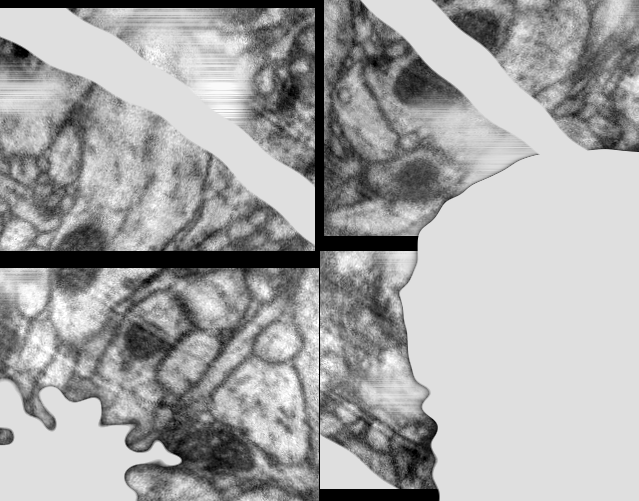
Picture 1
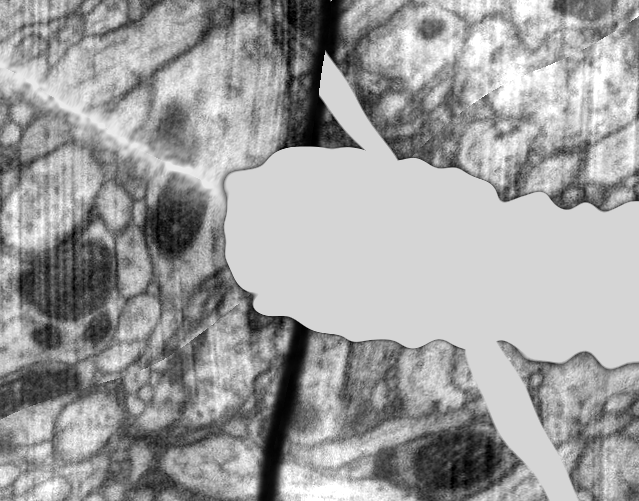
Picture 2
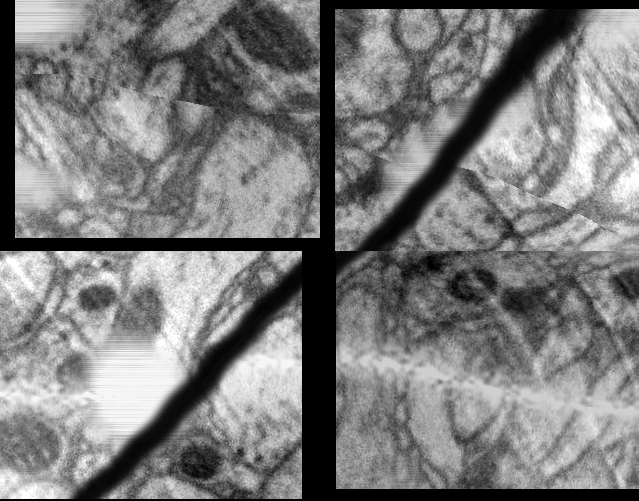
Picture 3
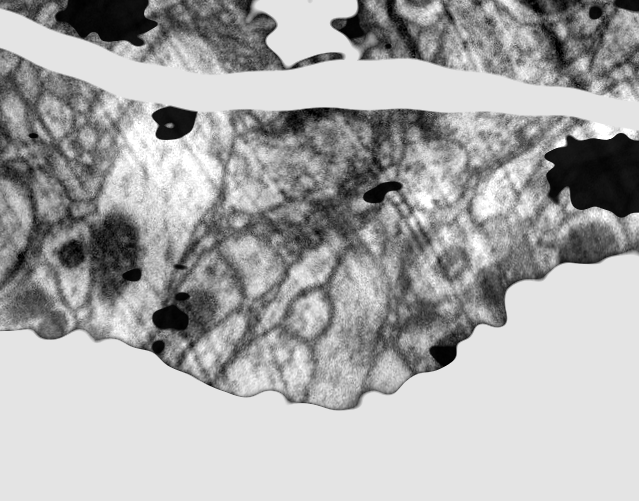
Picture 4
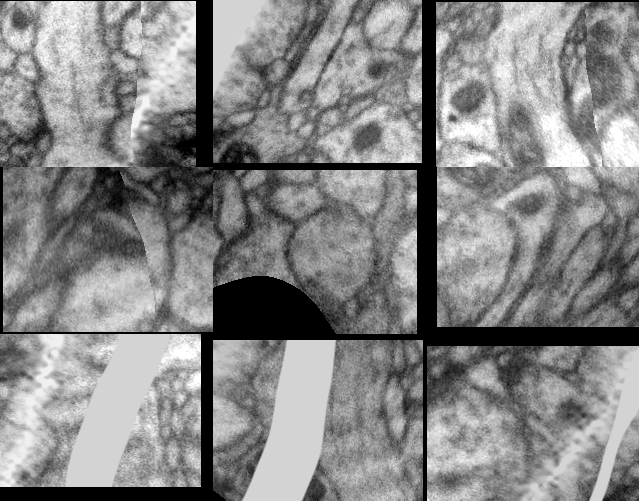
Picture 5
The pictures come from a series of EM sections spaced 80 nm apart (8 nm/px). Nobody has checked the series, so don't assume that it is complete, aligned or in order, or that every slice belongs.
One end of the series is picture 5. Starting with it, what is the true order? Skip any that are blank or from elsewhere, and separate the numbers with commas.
5, 3, 4, 1, 2

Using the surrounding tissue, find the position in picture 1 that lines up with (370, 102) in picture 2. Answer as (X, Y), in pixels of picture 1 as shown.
(307, 94)

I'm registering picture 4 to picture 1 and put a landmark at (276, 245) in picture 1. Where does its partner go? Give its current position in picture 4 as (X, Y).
(306, 229)

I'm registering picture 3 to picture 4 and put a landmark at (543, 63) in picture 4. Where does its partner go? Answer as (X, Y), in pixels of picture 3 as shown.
(526, 120)

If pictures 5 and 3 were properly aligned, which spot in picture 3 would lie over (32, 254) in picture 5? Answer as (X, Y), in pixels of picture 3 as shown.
(183, 126)

